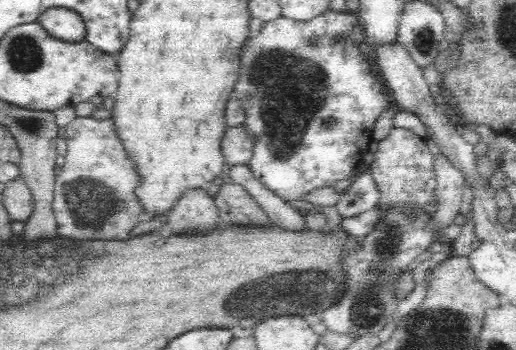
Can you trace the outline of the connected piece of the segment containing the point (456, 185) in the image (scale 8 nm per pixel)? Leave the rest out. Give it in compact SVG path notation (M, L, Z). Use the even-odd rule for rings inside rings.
M441 152L433 162L435 171L435 196L439 205L438 212L430 223L434 230L442 231L445 227L453 225L453 219L459 214L462 201L463 174L450 163L448 157Z

